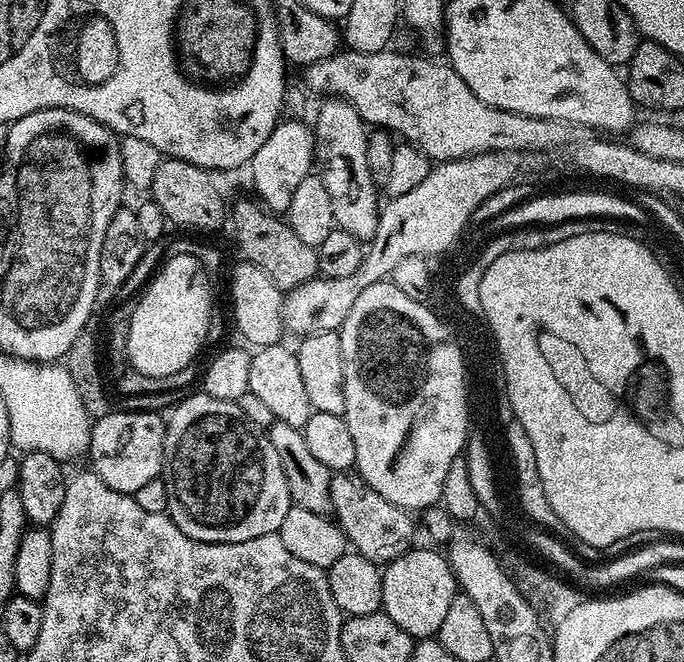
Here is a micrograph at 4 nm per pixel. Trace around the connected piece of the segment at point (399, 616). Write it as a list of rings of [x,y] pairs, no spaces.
[[[413,547],[390,561],[382,572],[382,611],[394,618],[394,622],[398,622],[398,626],[402,626],[402,630],[417,641],[427,640],[439,633],[446,613],[450,611],[450,602],[454,602],[457,595],[456,576],[443,551]]]

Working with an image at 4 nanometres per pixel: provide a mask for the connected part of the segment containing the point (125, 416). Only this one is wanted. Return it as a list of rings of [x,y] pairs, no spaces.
[[[111,410],[101,420],[95,421],[92,425],[90,434],[87,459],[92,459],[90,464],[91,471],[119,492],[134,494],[142,485],[151,480],[157,479],[165,471],[164,467],[164,430],[166,420],[163,415],[159,416],[156,412],[117,412]]]

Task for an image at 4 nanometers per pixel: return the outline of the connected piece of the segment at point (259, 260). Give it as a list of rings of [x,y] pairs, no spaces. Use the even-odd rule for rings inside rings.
[[[238,201],[230,220],[234,222],[240,256],[265,271],[282,291],[292,291],[317,277],[316,249],[302,242],[285,221],[268,213],[257,201]]]

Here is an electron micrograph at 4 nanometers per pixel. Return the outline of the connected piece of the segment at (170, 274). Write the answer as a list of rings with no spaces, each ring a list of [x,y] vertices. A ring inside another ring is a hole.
[[[172,254],[168,256],[169,260],[160,268],[160,273],[156,276],[156,281],[145,290],[140,296],[140,301],[135,301],[132,309],[132,317],[128,323],[128,362],[130,367],[138,370],[138,374],[146,374],[150,378],[162,378],[170,374],[178,374],[189,367],[188,363],[200,352],[200,347],[204,344],[204,339],[208,336],[208,327],[212,324],[212,283],[213,281],[207,274],[197,256],[192,254]]]

